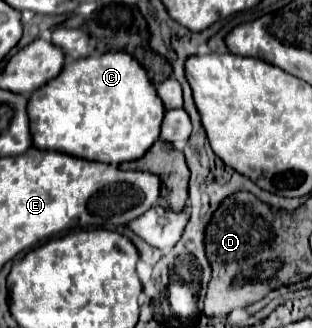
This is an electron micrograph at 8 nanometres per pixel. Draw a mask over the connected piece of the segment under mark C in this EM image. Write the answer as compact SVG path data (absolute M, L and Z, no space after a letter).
M104 53L100 57L84 57L62 67L60 75L28 97L28 119L32 147L42 151L60 151L72 157L98 163L124 163L140 159L160 135L164 105L160 103L144 67L128 53Z

